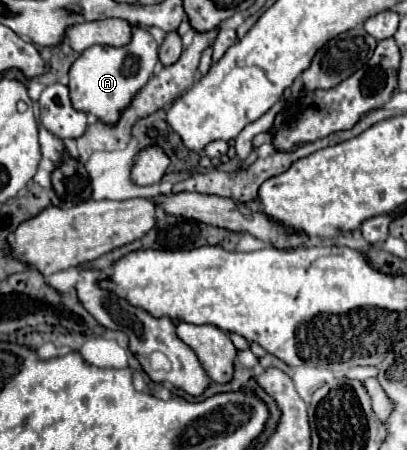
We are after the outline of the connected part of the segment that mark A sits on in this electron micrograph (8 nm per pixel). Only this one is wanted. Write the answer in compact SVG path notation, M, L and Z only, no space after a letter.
M131 24L131 42L125 46L91 46L69 70L69 92L75 108L95 114L107 124L115 124L119 112L131 102L131 96L147 84L157 62L157 42L151 32L139 24Z

